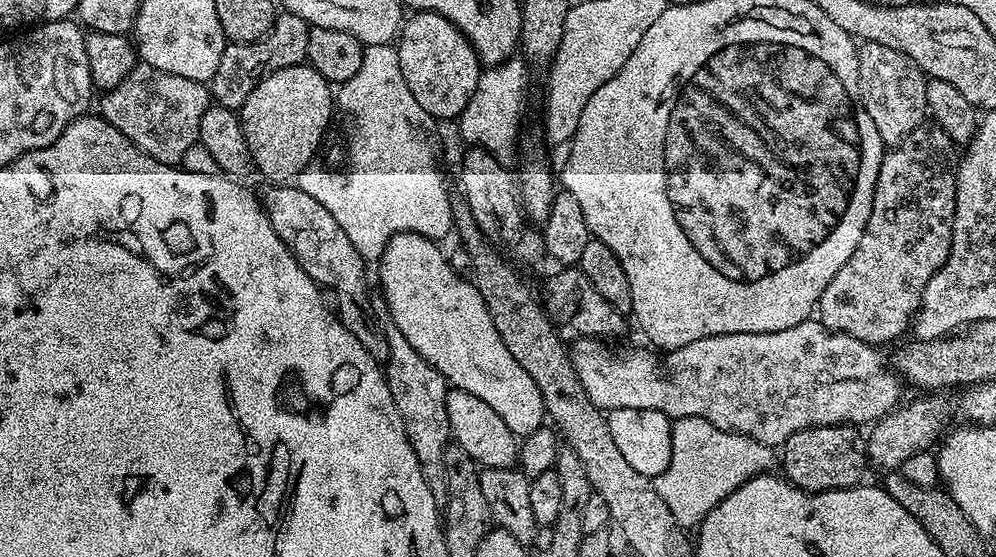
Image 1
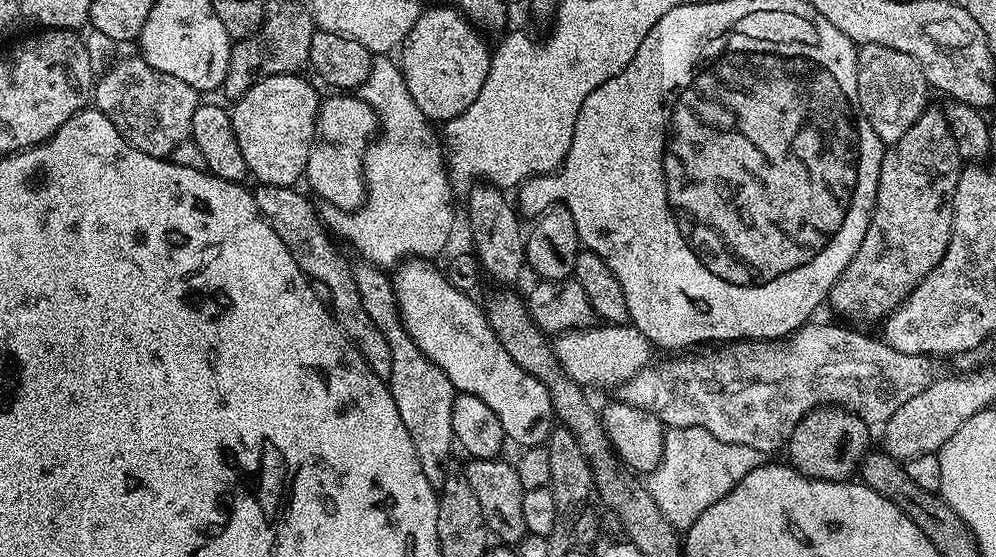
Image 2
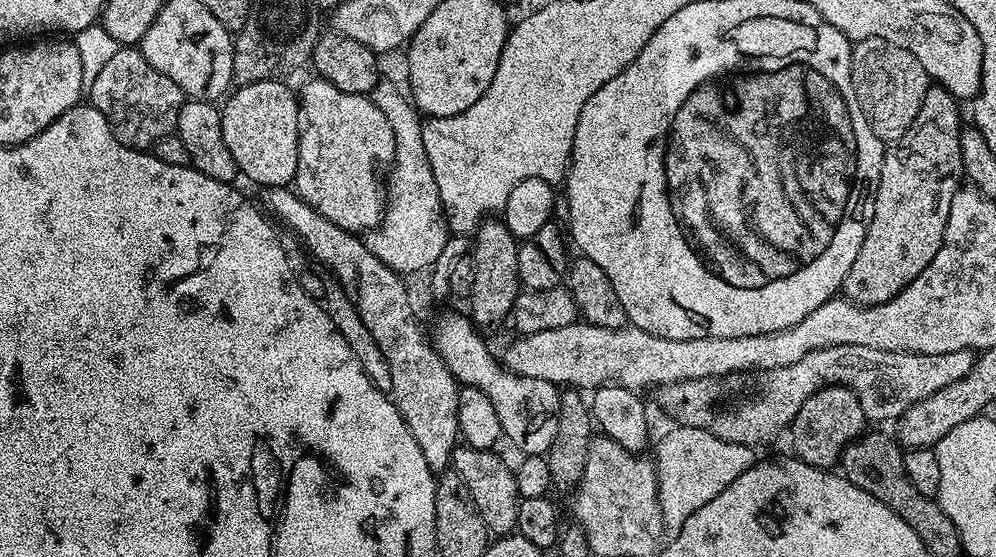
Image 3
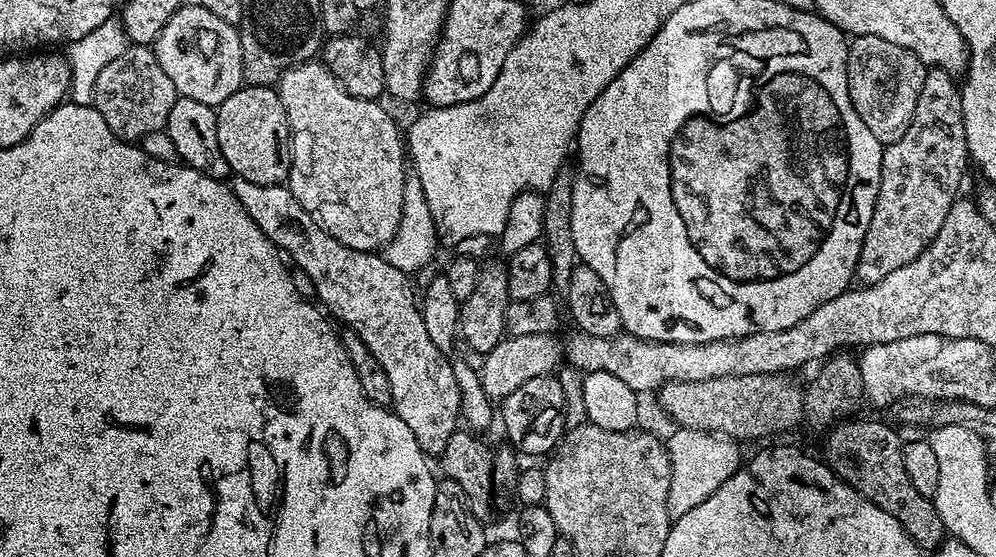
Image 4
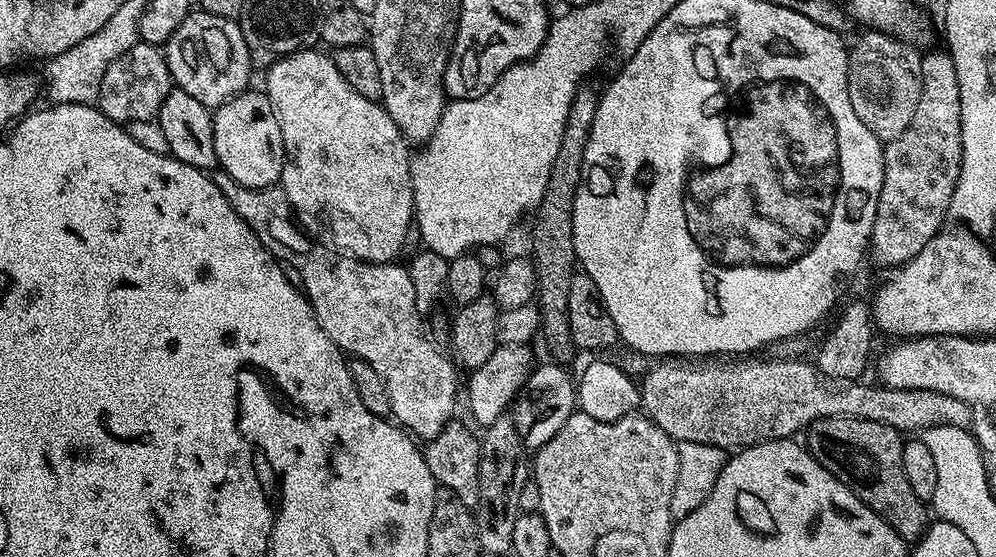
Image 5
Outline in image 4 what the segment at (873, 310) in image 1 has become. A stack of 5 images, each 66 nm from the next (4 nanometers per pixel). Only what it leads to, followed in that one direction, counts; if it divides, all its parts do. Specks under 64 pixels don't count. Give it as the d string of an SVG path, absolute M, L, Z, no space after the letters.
M928 68L922 91L918 93L918 106L914 106L914 118L906 134L902 134L898 142L884 148L878 198L874 202L874 214L862 242L860 260L856 263L855 279L861 285L882 282L890 270L898 270L903 264L914 262L914 258L918 258L918 254L922 254L922 250L926 250L928 243L936 237L938 230L942 230L942 222L946 222L950 206L958 199L959 192L956 191L964 180L964 171L970 168L960 90L961 85L953 73L941 68Z

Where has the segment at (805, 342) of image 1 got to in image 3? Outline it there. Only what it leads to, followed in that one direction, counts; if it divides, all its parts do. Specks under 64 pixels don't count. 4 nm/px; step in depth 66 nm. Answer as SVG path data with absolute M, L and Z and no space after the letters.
M835 344L822 350L814 350L794 362L794 366L775 368L755 377L756 393L740 400L729 408L716 408L715 379L679 380L673 384L661 384L656 396L660 408L677 425L686 428L705 428L710 434L726 442L738 442L749 446L764 444L791 425L792 419L802 410L802 402L819 388L829 384L843 384L852 388L862 402L862 410L869 421L895 421L914 402L930 398L942 386L950 386L970 374L974 356L969 349L954 350L946 354L922 354L921 352L887 352L870 350L870 346L846 346Z

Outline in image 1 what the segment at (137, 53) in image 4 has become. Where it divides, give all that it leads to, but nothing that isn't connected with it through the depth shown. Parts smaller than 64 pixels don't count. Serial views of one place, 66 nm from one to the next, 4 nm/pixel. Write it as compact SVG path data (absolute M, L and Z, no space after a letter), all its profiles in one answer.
M138 62L118 82L118 86L107 89L100 100L99 115L103 116L110 126L114 126L136 148L140 148L150 158L154 158L159 164L179 165L182 154L190 150L190 146L198 143L200 127L202 126L202 114L210 107L210 88L207 83L190 78L181 78L179 74L166 74L166 70L158 70L149 64Z

